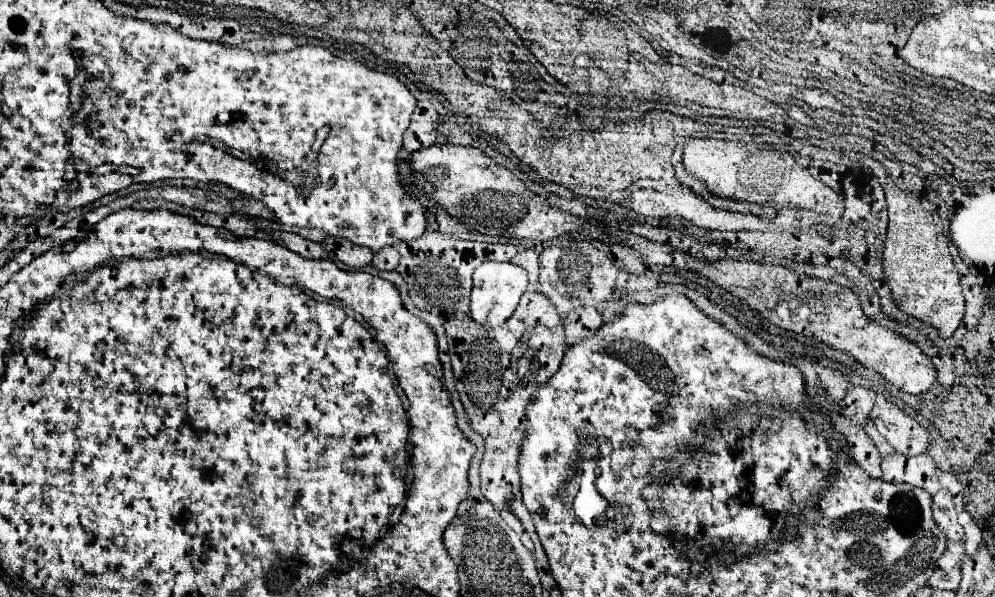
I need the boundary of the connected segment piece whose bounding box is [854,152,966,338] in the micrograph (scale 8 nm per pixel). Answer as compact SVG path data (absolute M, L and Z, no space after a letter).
M854 152L854 160L868 166L886 192L890 224L884 242L884 272L896 306L906 314L912 314L918 320L936 326L942 338L952 336L954 330L962 324L966 306L960 274L956 272L954 260L948 252L948 238L944 236L944 224L938 222L936 206L932 206L932 202L924 196L900 190L892 182L888 170L872 156Z

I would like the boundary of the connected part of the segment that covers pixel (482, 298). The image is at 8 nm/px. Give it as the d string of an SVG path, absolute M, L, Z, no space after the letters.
M484 262L474 270L472 278L474 278L474 286L472 286L472 300L470 300L470 316L484 326L498 326L506 322L516 310L528 286L526 270L512 262Z

